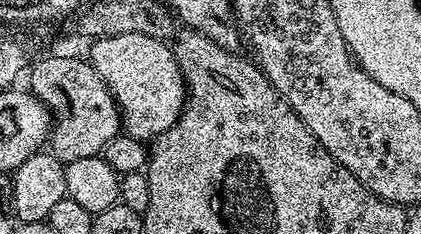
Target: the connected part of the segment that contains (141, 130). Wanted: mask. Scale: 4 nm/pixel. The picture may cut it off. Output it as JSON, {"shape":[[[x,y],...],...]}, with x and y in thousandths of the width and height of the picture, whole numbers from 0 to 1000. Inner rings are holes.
{"shape":[[[280,141],[230,162],[216,192],[214,265],[285,470],[292,573],[335,603],[368,603],[416,534],[437,479],[442,376],[416,214],[392,171],[340,141]]]}

